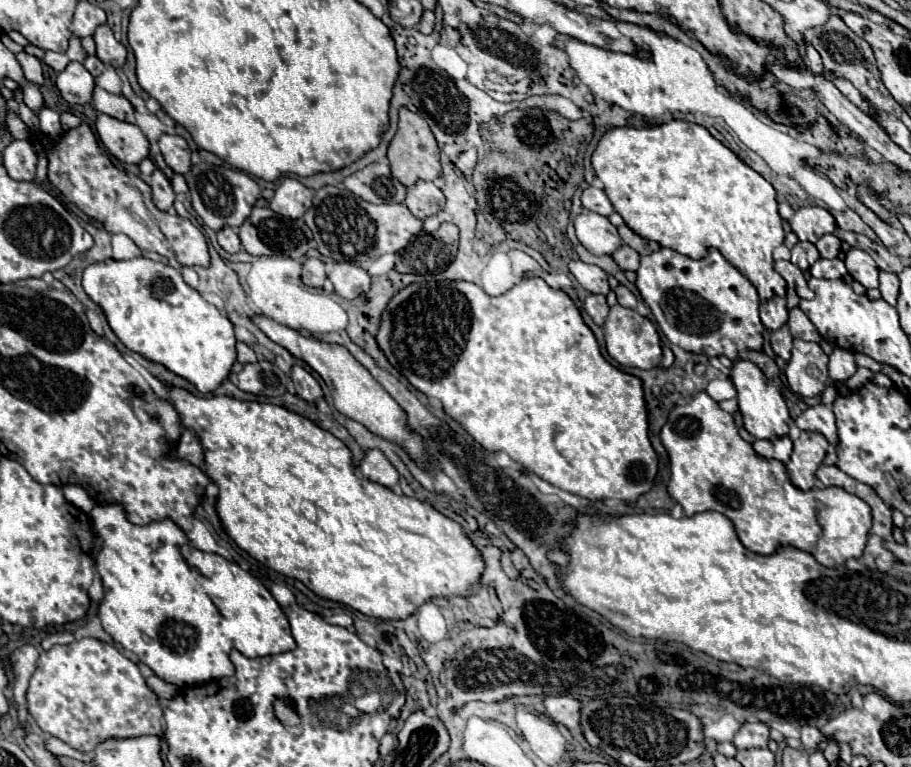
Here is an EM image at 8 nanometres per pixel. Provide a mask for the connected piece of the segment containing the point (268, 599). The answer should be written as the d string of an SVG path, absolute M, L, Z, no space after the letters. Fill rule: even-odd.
M96 505L90 513L92 517L92 525L94 525L94 531L98 533L98 537L104 541L104 549L100 551L98 555L98 561L96 561L96 569L100 573L100 579L102 579L102 585L104 585L104 599L100 603L100 611L98 611L98 617L102 621L102 627L106 633L112 635L112 639L116 643L120 643L124 649L128 651L134 651L140 661L144 665L148 665L160 679L164 679L166 683L174 683L178 687L188 687L188 685L196 685L196 683L208 683L208 681L214 681L214 679L222 679L222 677L232 677L234 675L234 665L230 663L228 655L232 649L238 649L240 653L244 653L244 657L266 657L266 655L276 655L276 653L284 653L284 651L292 651L296 649L296 641L290 633L290 623L286 619L286 615L282 613L280 605L276 603L276 599L270 595L270 591L254 577L250 575L248 571L240 569L236 563L224 559L222 555L216 555L216 553L204 553L196 547L192 547L188 543L188 539L184 537L184 531L180 527L176 527L170 519L164 519L164 521L154 521L154 523L148 523L144 527L140 525L132 525L126 517L124 517L124 509L122 505Z

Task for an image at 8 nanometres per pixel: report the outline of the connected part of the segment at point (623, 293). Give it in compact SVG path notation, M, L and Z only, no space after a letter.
M618 285L616 289L616 297L618 297L618 303L620 305L624 305L624 307L630 307L630 309L636 309L636 305L638 305L638 299L636 299L636 295L628 289L628 287L624 287L624 285Z

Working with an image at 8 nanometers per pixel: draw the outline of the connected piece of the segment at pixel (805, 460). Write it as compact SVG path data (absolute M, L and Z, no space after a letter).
M802 431L794 441L794 451L786 463L788 475L798 489L812 489L816 481L816 469L822 463L826 449L830 447L828 439L816 431Z

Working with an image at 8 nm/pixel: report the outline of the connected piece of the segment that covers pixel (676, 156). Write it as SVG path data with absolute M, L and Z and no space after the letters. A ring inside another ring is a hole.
M670 119L662 125L644 129L616 127L606 131L598 141L592 155L592 167L596 177L604 183L604 191L614 209L634 233L640 233L640 237L656 241L662 247L674 249L692 259L704 257L706 249L714 247L752 281L762 301L774 295L786 295L786 281L774 271L772 259L772 251L784 241L776 191L762 175L714 139L708 129L682 119Z

